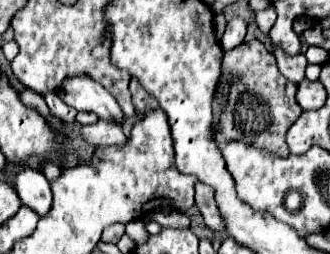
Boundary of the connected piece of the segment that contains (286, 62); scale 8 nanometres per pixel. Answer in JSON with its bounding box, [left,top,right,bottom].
[273,45,307,83]

